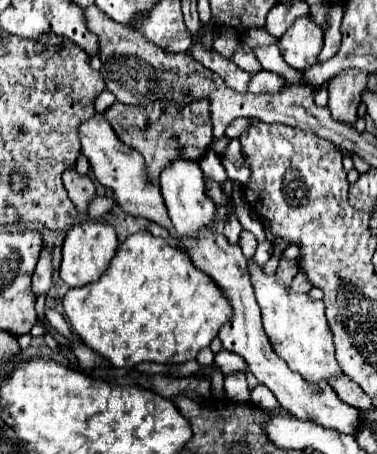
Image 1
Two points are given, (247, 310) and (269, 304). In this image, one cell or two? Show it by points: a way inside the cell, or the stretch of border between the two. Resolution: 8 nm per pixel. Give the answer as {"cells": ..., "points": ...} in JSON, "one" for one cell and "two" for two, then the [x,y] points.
{"cells":"two","points":[[248,259],[248,270],[252,286],[254,287],[255,297],[261,310],[265,333],[272,343],[272,348],[282,358]]}

